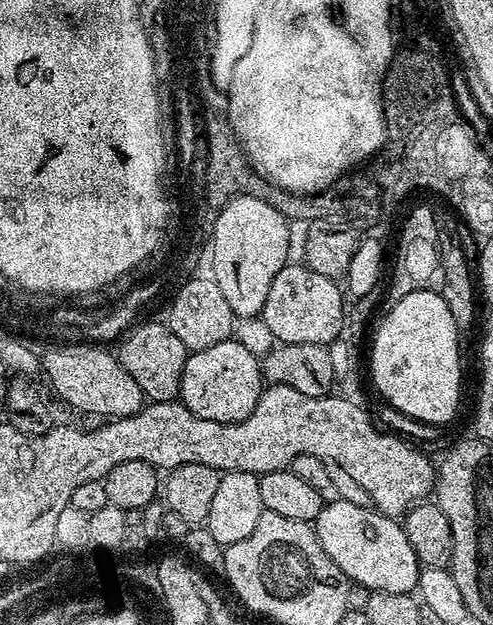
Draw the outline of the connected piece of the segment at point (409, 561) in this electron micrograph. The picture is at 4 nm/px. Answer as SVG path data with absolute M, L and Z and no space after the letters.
M334 499L334 502L323 504L316 522L320 547L344 571L344 575L355 585L362 585L366 589L379 593L414 593L418 588L420 566L416 559L416 551L412 551L412 543L408 543L408 535L402 530L401 524L393 517L386 517L364 505L357 505L351 501Z

